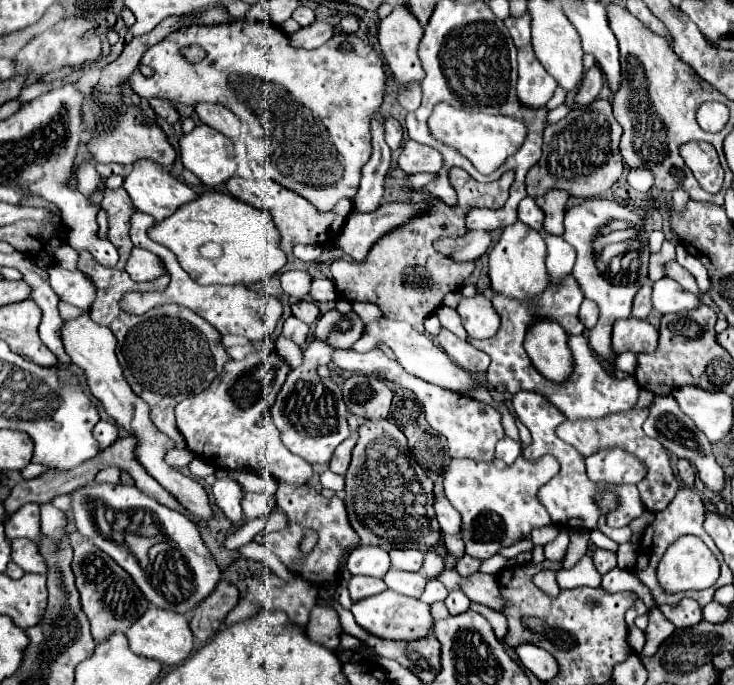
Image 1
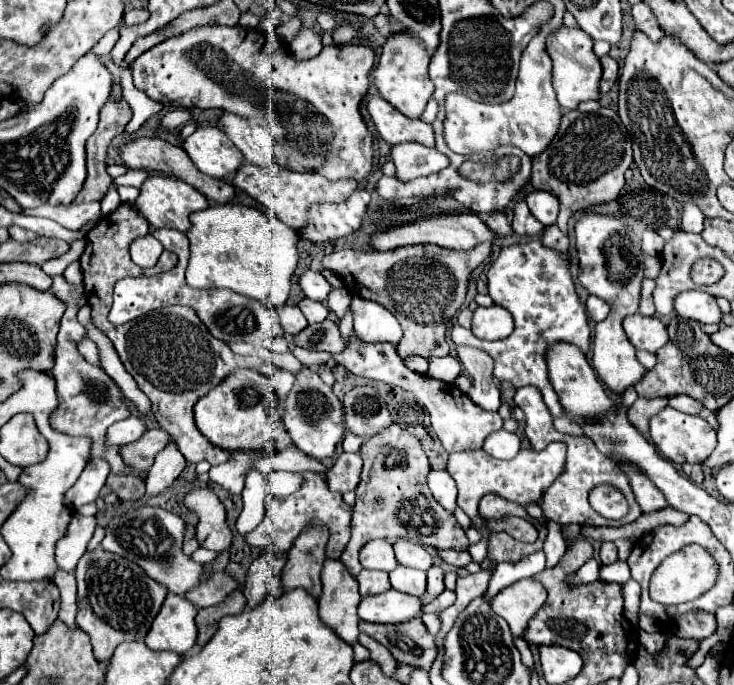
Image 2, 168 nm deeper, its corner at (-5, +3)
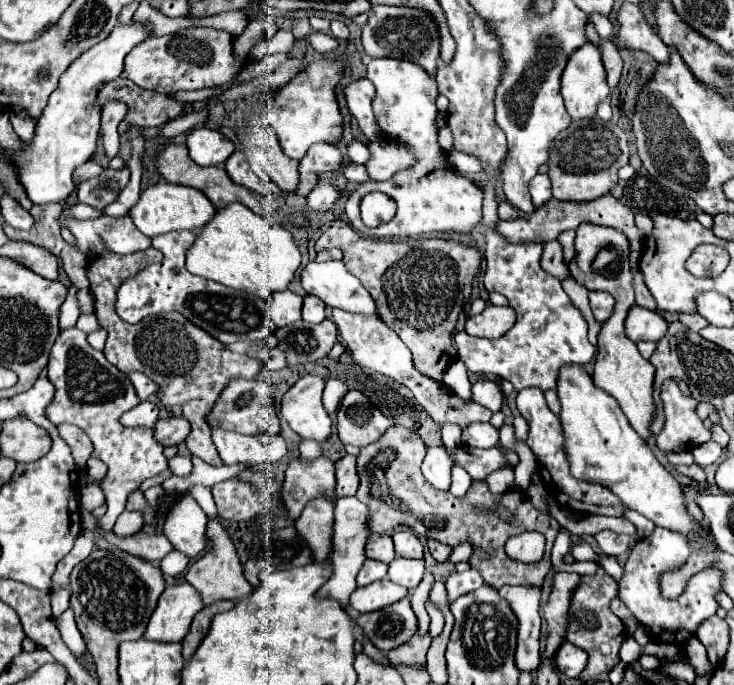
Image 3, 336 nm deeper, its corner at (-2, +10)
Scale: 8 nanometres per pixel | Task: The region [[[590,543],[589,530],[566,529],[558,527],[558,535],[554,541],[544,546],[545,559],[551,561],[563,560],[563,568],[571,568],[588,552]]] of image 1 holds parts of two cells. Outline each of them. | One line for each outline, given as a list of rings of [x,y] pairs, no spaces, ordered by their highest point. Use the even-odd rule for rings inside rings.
[[[563,526],[558,527],[558,535],[554,541],[547,543],[544,546],[545,549],[545,559],[551,561],[561,561],[564,556],[566,556],[567,548],[569,546],[569,530]]]
[[[571,529],[569,530],[569,546],[566,556],[563,558],[563,568],[571,568],[581,557],[588,552],[588,543],[590,543],[589,530]]]

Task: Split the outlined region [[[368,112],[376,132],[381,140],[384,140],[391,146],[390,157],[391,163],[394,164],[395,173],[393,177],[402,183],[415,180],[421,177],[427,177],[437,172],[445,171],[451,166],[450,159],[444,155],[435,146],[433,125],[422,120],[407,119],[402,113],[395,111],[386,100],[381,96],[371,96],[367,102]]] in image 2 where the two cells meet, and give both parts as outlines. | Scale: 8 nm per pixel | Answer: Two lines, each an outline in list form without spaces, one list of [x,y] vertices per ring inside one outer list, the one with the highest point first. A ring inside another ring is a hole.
[[[379,95],[371,96],[367,104],[378,136],[389,146],[409,142],[432,146],[434,131],[430,123],[407,119]]]
[[[413,142],[392,146],[390,157],[395,167],[393,177],[402,183],[437,174],[451,166],[448,156],[435,146]]]

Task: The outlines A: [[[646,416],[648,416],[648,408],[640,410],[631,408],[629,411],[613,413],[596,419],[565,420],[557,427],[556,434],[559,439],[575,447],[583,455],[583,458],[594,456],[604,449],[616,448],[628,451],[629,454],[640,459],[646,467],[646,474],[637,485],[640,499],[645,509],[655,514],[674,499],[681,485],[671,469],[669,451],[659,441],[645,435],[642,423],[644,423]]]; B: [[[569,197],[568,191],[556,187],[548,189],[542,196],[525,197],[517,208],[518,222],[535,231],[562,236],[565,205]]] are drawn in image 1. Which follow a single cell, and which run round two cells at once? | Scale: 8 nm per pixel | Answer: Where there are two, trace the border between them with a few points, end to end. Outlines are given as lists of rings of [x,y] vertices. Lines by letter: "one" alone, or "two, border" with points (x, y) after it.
A: one
B: two, border (534, 198), (535, 204), (544, 215), (542, 231)

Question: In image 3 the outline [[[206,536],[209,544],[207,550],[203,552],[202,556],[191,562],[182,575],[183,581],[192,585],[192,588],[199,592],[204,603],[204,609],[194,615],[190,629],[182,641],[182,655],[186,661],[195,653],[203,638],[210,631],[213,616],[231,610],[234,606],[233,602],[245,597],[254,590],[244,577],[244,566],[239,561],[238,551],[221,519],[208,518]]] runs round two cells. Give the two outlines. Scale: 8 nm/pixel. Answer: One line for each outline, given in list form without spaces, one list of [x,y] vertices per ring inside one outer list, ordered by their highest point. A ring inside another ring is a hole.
[[[208,518],[206,536],[209,544],[207,550],[203,552],[202,556],[191,562],[182,575],[183,581],[192,585],[192,588],[199,592],[204,606],[224,600],[236,602],[251,593],[254,588],[244,577],[244,566],[239,561],[238,551],[223,521]]]
[[[218,601],[214,604],[204,606],[203,610],[194,615],[190,629],[182,641],[182,655],[184,660],[187,661],[195,653],[197,647],[202,643],[203,638],[210,631],[213,616],[224,611],[229,611],[233,606],[233,601]]]

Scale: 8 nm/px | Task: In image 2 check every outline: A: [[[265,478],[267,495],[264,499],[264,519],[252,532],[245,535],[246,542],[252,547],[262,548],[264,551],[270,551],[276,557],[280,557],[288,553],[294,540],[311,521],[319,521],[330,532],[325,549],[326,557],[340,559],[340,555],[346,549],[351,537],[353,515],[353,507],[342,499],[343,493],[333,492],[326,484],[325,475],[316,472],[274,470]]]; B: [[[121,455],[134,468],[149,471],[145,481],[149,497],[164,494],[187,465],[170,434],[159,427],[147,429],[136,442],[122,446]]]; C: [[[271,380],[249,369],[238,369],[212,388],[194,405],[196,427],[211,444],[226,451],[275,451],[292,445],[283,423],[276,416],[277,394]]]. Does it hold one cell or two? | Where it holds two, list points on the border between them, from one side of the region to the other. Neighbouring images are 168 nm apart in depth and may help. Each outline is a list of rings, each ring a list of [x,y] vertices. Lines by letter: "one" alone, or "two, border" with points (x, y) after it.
A: two, border (303, 473), (304, 481), (294, 491), (281, 496), (267, 493)
B: two, border (171, 440), (156, 453), (153, 463), (148, 470)
C: one

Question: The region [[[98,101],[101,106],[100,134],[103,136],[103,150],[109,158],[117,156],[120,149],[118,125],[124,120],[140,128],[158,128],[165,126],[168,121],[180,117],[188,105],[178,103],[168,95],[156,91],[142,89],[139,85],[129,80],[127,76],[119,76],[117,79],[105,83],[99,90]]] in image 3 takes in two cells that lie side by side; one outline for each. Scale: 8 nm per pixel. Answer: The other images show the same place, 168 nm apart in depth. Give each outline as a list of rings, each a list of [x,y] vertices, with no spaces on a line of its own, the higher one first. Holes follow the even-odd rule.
[[[124,75],[105,83],[97,99],[100,106],[110,100],[122,100],[128,106],[124,120],[140,128],[165,126],[168,121],[180,117],[188,107],[168,95],[142,89]]]
[[[110,100],[101,106],[100,134],[103,136],[103,150],[109,158],[117,156],[120,149],[118,125],[127,116],[128,106],[122,100]]]

